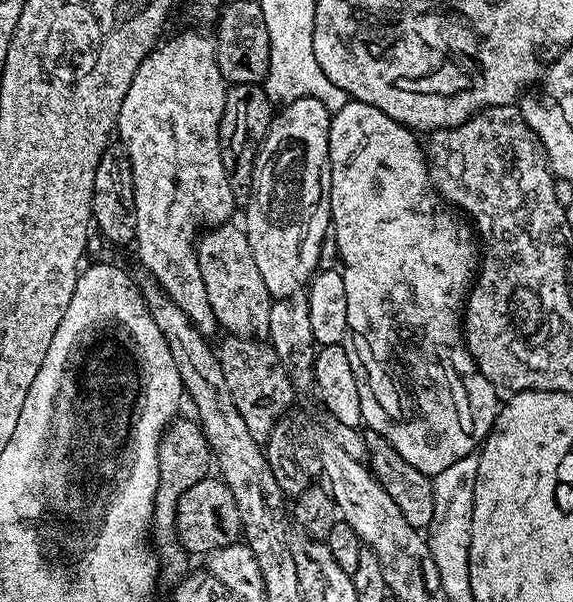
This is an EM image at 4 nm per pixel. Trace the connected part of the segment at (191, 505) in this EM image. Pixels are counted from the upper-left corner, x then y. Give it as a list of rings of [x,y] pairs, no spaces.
[[[207,475],[193,484],[179,497],[174,532],[177,534],[177,544],[182,545],[190,555],[208,555],[213,549],[235,544],[242,537],[242,520],[232,491],[228,491],[226,484],[214,475]]]

